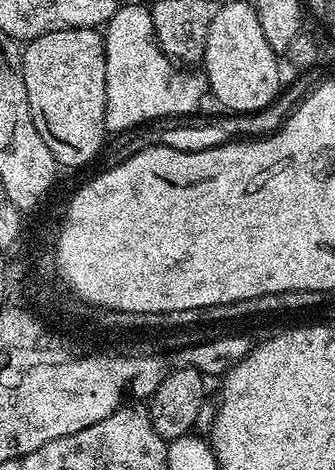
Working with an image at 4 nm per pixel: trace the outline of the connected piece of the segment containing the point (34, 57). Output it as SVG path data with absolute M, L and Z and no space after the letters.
M59 29L27 42L22 49L30 115L38 134L57 163L88 165L101 156L106 144L106 51L104 38L94 29Z

